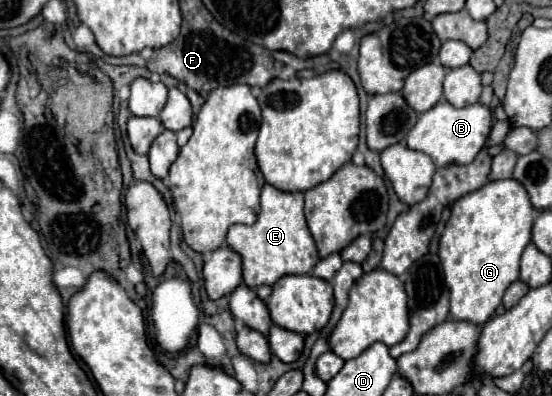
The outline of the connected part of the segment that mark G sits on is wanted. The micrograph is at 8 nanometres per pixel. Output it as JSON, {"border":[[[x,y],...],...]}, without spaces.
{"border":[[[491,180],[483,188],[459,198],[451,208],[451,218],[445,224],[439,242],[439,258],[443,264],[445,284],[451,290],[451,316],[455,320],[467,320],[473,324],[485,324],[495,308],[501,304],[505,288],[519,278],[519,258],[525,246],[531,242],[531,226],[535,220],[535,208],[529,204],[529,194],[517,180]]]}

